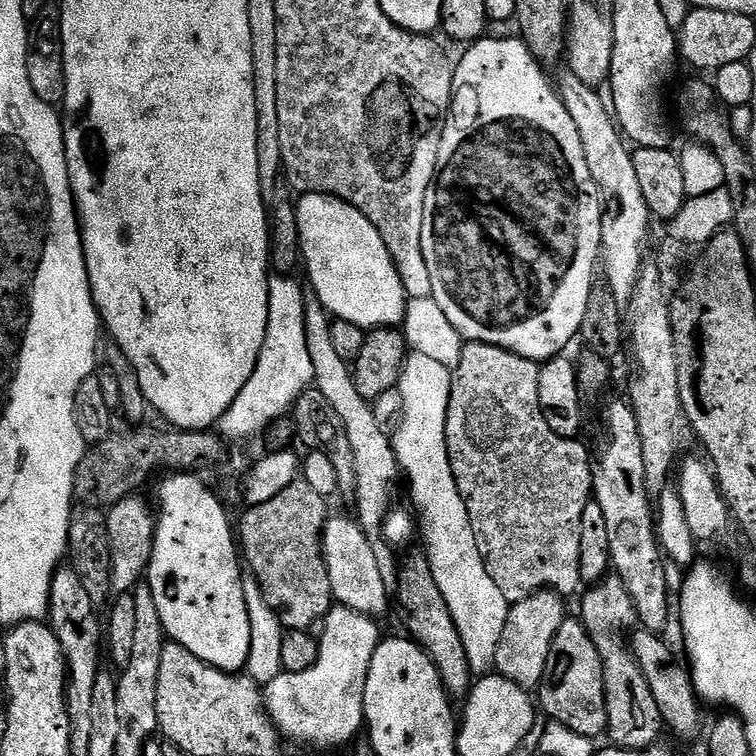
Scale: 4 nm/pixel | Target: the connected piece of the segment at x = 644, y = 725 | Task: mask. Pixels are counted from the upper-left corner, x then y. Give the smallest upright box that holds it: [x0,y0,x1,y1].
[578,574,662,753]

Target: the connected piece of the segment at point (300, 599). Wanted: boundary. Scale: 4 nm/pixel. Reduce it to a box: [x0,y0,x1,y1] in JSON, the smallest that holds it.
[238,478,334,630]

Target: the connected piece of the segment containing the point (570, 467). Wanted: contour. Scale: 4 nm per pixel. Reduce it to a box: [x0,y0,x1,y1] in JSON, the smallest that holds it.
[446,342,592,605]

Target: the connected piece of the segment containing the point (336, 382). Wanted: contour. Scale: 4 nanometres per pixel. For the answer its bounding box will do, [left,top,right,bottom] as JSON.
[304,290,400,578]

